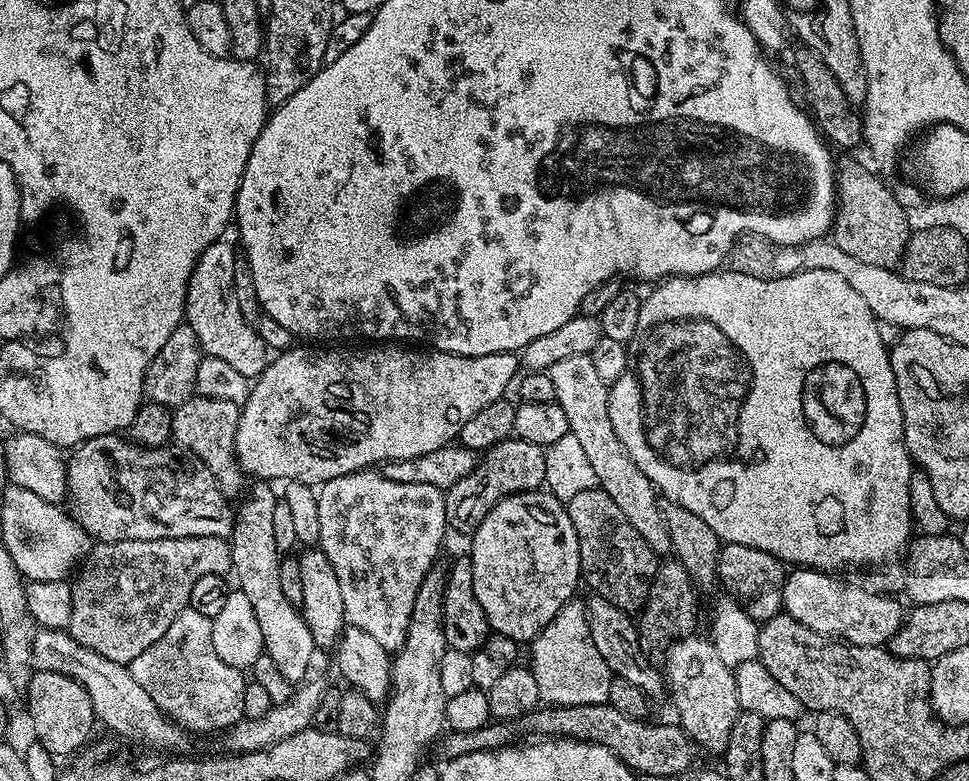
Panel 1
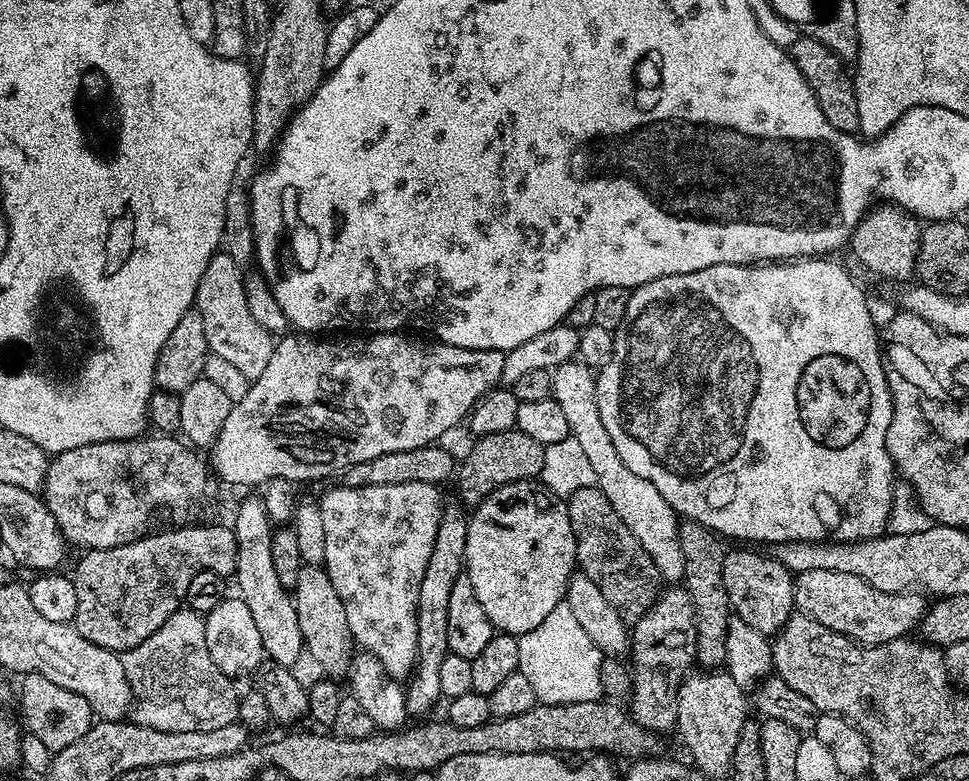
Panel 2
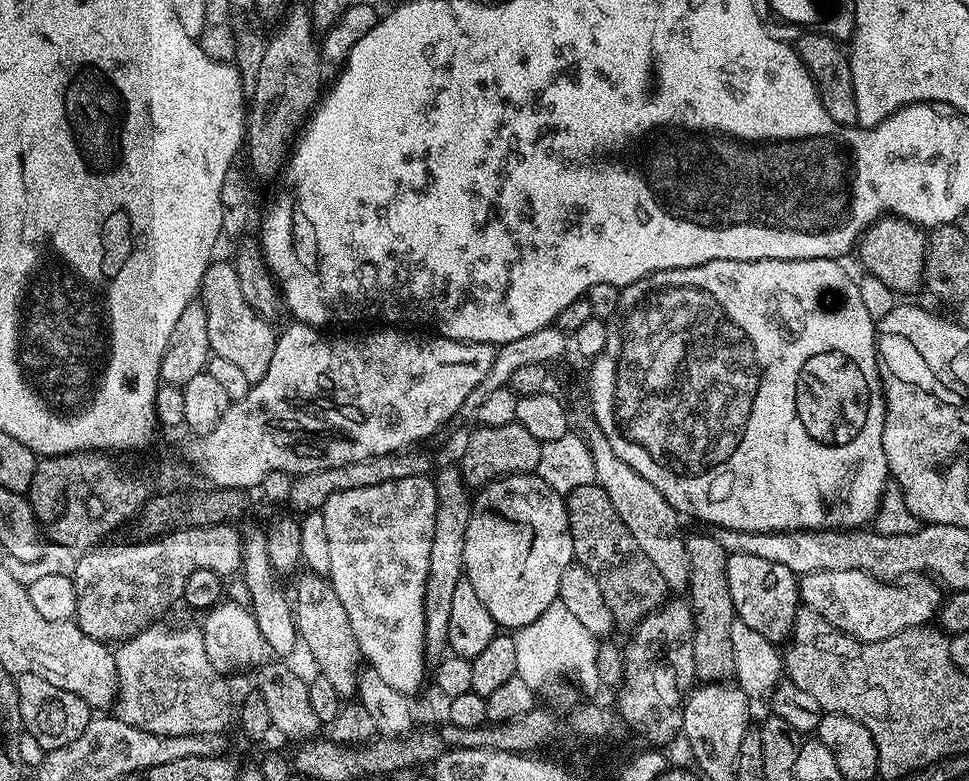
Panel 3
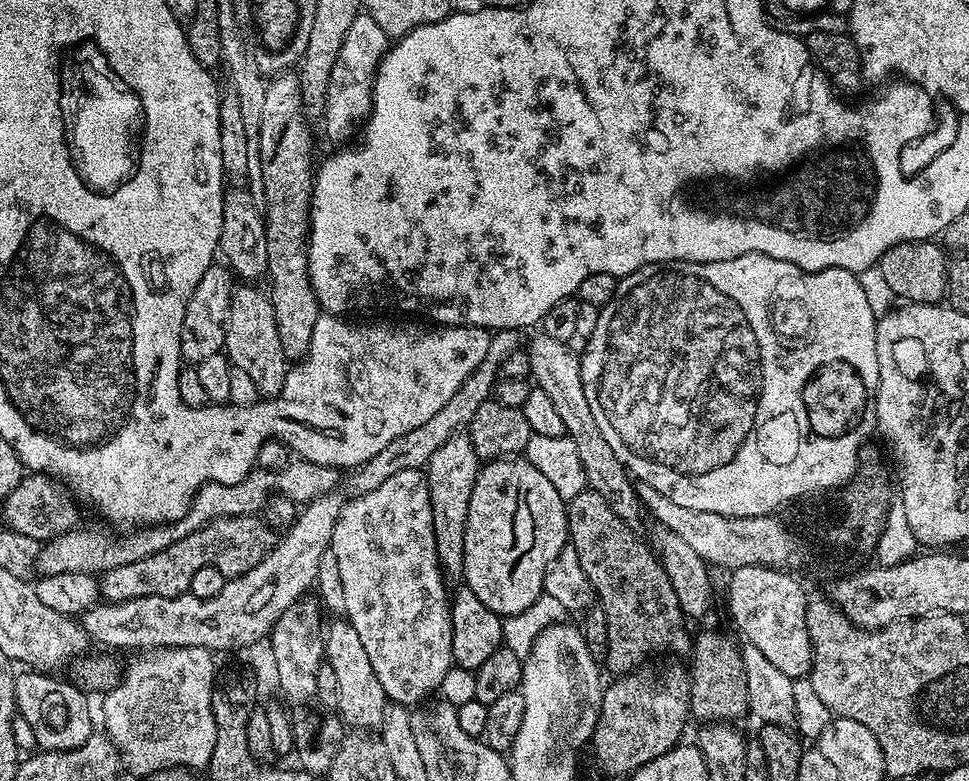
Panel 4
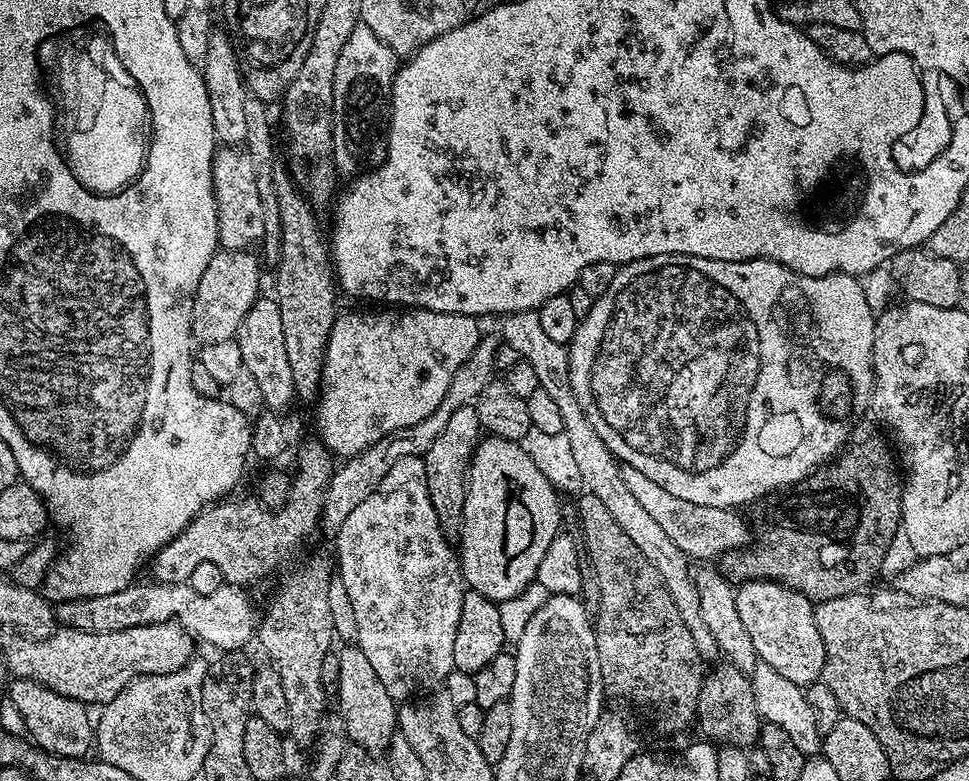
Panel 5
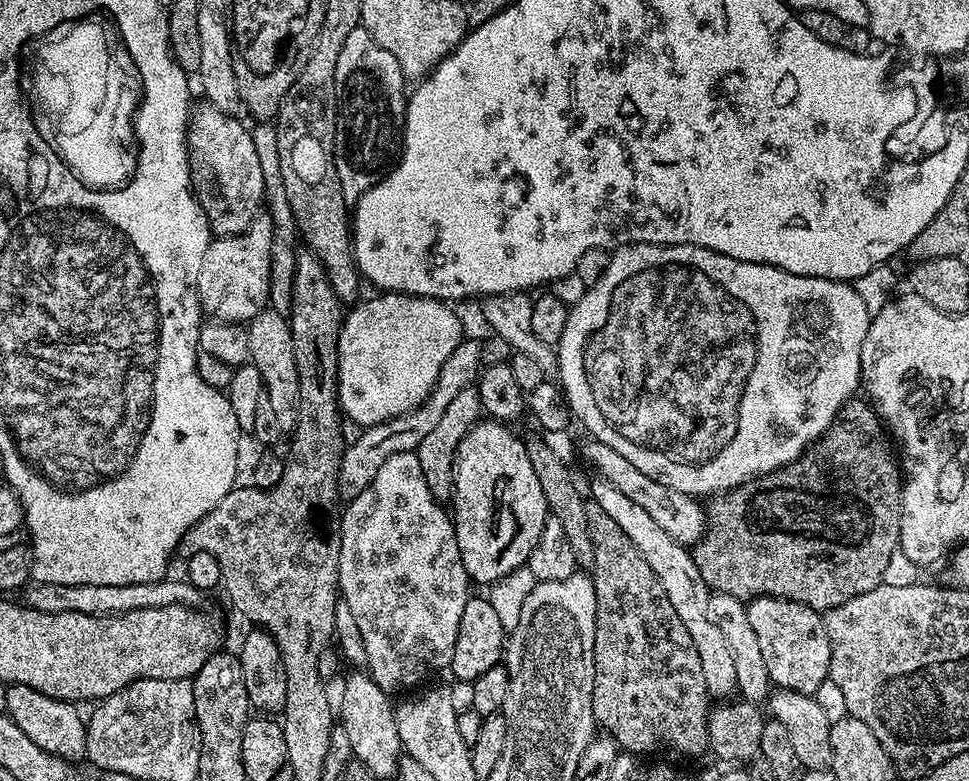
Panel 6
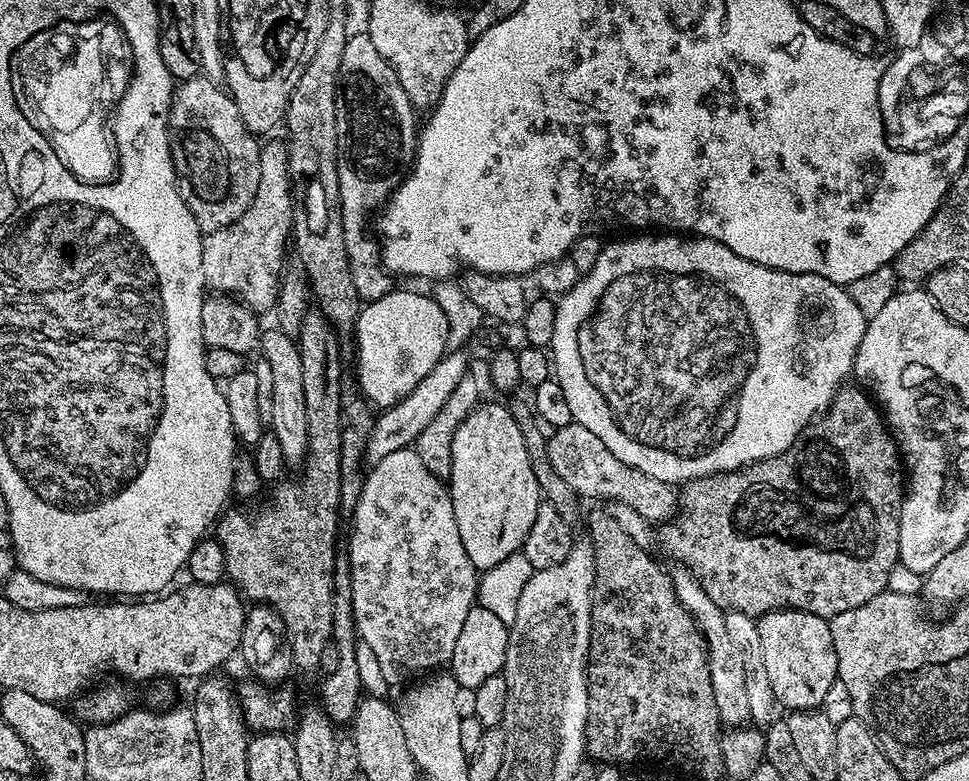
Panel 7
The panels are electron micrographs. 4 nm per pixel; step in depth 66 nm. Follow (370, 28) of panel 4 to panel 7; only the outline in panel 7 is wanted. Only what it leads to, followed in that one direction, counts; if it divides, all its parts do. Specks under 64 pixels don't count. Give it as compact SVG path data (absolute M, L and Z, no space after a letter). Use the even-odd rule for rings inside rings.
M367 34L349 35L346 50L342 50L342 66L338 66L336 83L336 121L338 122L336 165L346 254L350 262L350 270L354 274L354 286L358 290L361 301L364 302L382 298L394 288L393 277L381 261L377 237L373 229L372 232L368 229L368 219L371 218L372 211L374 216L377 209L387 204L388 197L395 192L396 187L403 182L412 167L418 143L416 116L418 116L417 109L413 108L410 98L406 98L406 90L402 90L402 82L398 82L398 74L394 74L390 62L382 58L382 54L378 54L374 42L370 42Z

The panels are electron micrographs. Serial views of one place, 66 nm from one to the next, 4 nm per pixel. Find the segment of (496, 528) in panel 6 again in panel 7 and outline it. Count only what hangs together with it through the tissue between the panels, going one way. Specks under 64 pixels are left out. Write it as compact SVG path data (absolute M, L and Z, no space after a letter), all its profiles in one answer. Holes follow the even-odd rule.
M507 403L504 404L477 404L466 422L462 422L462 426L458 426L454 434L450 477L454 518L458 522L458 535L462 538L462 546L466 546L466 558L470 558L477 570L498 566L498 562L523 549L526 534L530 534L530 526L534 526L534 518L542 502L538 481L531 468L531 460L527 457L522 431L515 421L513 409Z

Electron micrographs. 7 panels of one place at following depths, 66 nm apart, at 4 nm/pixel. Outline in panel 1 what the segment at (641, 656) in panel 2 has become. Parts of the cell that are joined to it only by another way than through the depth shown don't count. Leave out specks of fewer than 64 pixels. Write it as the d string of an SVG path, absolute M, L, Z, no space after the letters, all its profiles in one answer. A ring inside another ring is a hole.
M675 558L668 559L665 564L663 561L657 567L646 602L638 613L640 639L648 650L667 649L676 640L691 636L697 631L696 619L700 616L701 593L687 573L686 566L682 566Z

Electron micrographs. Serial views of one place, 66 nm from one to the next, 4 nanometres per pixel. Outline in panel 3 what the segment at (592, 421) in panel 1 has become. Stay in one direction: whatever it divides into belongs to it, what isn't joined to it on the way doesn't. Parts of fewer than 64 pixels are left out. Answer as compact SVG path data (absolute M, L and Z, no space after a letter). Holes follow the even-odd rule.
M607 442L603 443L601 448L602 450L597 449L594 454L595 483L604 488L606 494L610 494L610 502L614 502L614 510L618 510L618 518L626 522L626 528L630 530L630 534L634 534L634 542L638 542L638 546L642 546L642 550L646 553L646 558L654 562L654 567L658 569L658 574L662 574L669 593L687 593L691 582L691 564L686 533L684 534L680 529L681 517L676 509L670 506L670 502L662 498L658 489L650 486L650 482L646 482L642 474L626 466L626 462L622 462L622 458L614 454L613 448Z

